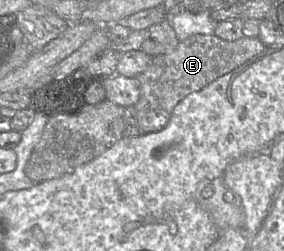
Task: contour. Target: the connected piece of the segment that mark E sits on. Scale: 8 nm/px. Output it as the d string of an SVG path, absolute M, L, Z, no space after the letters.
M195 34L170 53L153 57L148 67L137 77L140 96L135 104L137 126L144 133L161 131L168 124L174 108L189 94L197 92L219 77L242 67L260 55L265 45L258 37L241 37L226 41L213 35Z

